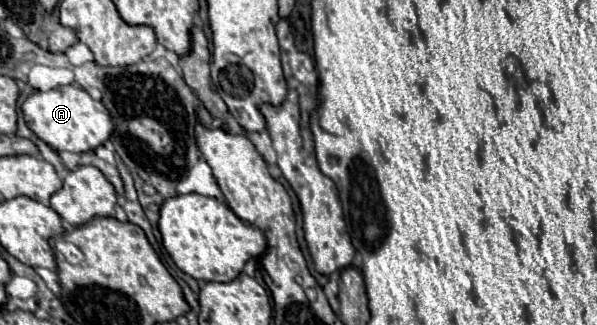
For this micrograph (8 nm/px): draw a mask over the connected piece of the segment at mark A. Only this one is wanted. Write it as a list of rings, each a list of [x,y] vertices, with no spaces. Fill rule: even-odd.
[[[66,85],[50,91],[36,91],[24,101],[22,113],[26,125],[56,151],[72,151],[72,153],[94,151],[96,147],[100,147],[110,139],[114,129],[112,115],[108,113],[108,109],[100,101],[94,101],[88,95],[88,91],[78,85]]]

